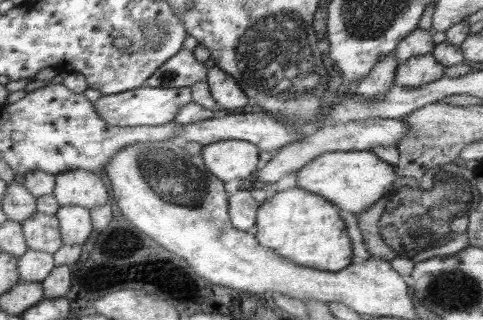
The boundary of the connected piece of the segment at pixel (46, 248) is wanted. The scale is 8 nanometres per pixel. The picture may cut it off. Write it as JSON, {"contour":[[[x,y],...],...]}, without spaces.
{"contour":[[[36,211],[24,222],[20,222],[20,226],[29,249],[54,254],[63,244],[58,219],[54,215],[40,214]]]}

